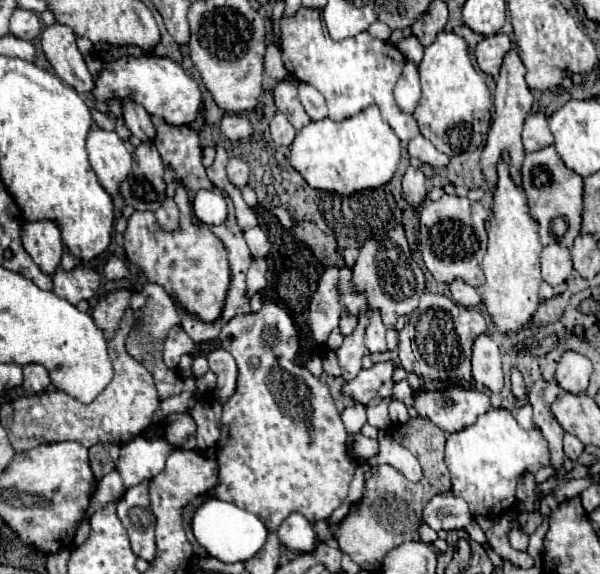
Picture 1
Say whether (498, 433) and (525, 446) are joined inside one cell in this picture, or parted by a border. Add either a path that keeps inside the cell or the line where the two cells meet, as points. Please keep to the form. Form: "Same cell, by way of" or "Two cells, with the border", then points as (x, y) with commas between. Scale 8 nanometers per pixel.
Same cell, by way of (509, 444)

